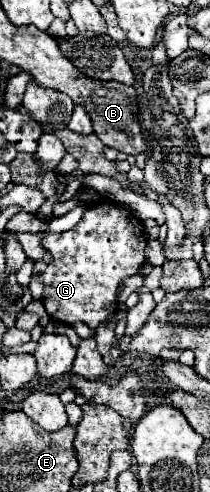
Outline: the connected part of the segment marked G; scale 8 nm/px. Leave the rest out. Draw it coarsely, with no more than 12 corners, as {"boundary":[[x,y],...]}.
{"boundary":[[112,201],[42,245],[42,303],[96,329],[140,273],[146,235]]}

